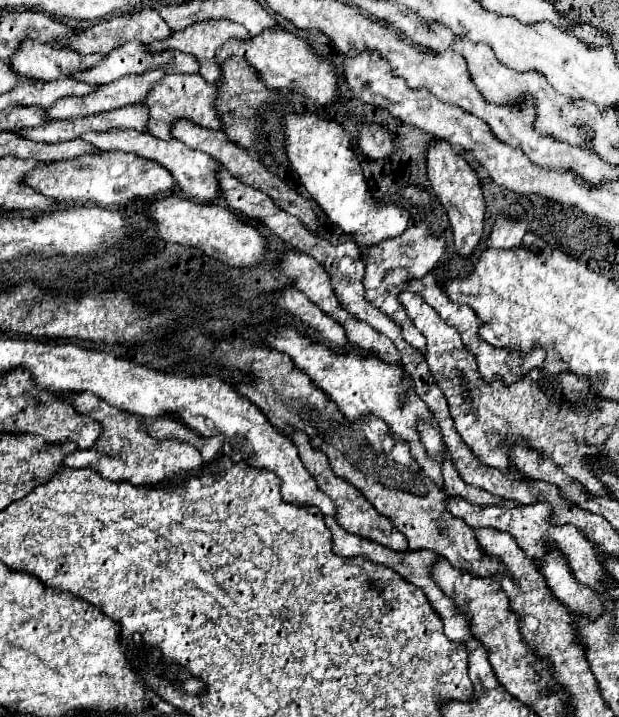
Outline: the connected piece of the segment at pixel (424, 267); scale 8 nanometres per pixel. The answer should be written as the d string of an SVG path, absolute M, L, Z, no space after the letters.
M415 222L405 230L405 234L401 234L397 238L387 238L387 240L373 244L373 246L363 250L363 256L361 256L361 260L365 262L363 286L365 288L377 288L383 282L385 274L393 268L407 268L413 274L413 278L423 278L443 258L445 246L447 246L445 238L435 238L423 222Z

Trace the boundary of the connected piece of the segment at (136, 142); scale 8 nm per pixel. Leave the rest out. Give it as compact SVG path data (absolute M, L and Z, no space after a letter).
M107 130L107 132L87 132L81 136L85 142L89 142L91 146L99 148L99 150L121 150L121 152L131 152L149 160L159 162L161 166L165 166L173 180L175 186L179 190L183 190L187 196L191 196L193 200L213 200L219 194L219 186L217 186L217 178L215 178L215 170L219 170L221 166L205 152L199 150L191 150L187 144L183 144L177 138L169 138L169 140L159 140L147 132L139 132L139 130Z

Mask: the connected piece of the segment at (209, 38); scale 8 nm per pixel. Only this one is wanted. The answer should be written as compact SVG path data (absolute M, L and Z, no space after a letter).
M205 20L195 22L193 26L173 32L165 40L157 40L153 44L143 44L145 50L163 52L163 50L181 50L197 58L201 66L201 76L213 84L217 82L217 74L221 74L219 64L215 62L217 46L225 44L229 38L249 38L249 32L243 26L237 26L229 20Z

